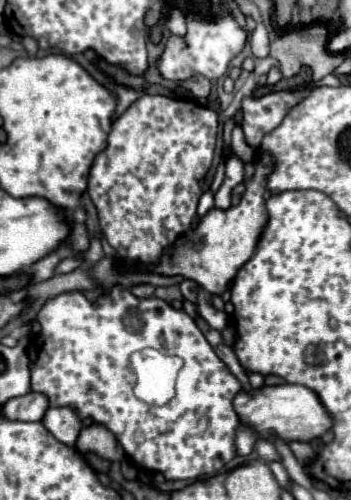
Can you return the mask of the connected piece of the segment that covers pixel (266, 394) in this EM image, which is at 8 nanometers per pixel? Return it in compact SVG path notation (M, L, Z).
M278 385L254 389L252 393L240 391L234 397L234 409L244 425L248 425L256 435L270 437L272 433L282 437L284 441L312 441L314 437L324 435L332 427L332 419L328 411L322 407L318 395L302 385Z

